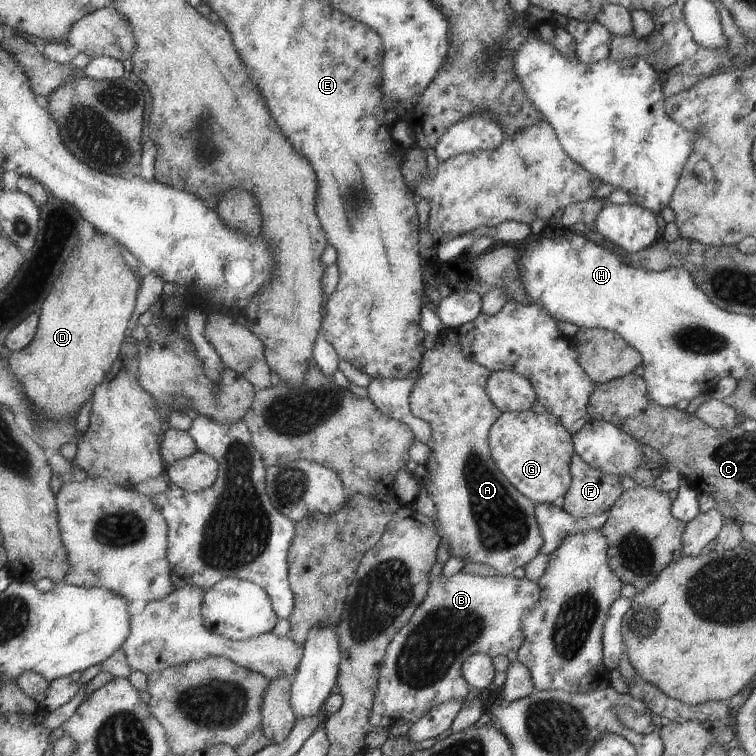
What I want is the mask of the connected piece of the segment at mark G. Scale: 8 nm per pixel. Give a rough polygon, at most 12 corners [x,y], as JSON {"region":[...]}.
{"region":[[507,411],[490,456],[523,496],[559,503],[573,436],[544,411]]}

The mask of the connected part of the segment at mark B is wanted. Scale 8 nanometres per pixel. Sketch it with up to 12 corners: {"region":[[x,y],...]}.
{"region":[[433,577],[386,650],[373,730],[461,698],[463,662],[525,640],[541,588]]}

